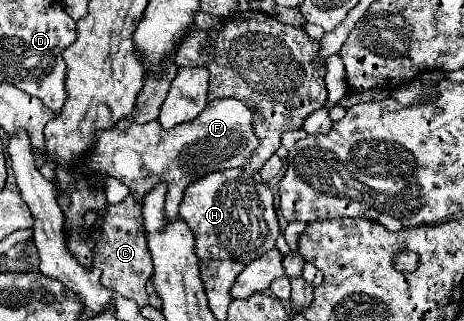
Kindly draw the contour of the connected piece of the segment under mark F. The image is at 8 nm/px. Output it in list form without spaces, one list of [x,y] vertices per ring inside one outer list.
[[[217,99],[209,103],[195,121],[181,123],[173,129],[163,129],[159,121],[131,125],[125,131],[113,127],[97,133],[97,147],[83,159],[83,163],[87,169],[119,179],[129,187],[139,205],[143,205],[143,195],[147,195],[157,183],[167,183],[165,217],[167,221],[175,221],[189,183],[221,169],[243,167],[249,161],[251,153],[259,145],[251,127],[253,117],[253,109],[249,109],[243,101]]]

